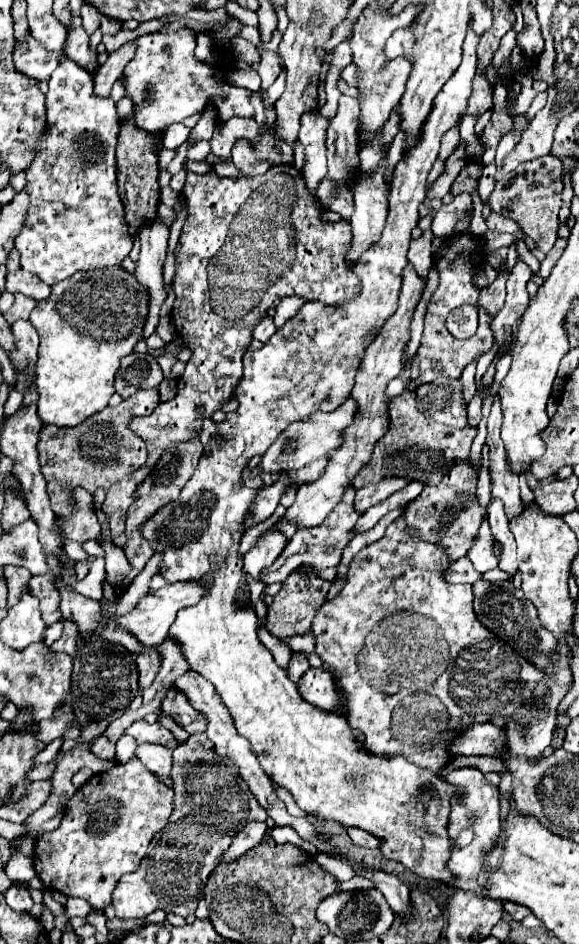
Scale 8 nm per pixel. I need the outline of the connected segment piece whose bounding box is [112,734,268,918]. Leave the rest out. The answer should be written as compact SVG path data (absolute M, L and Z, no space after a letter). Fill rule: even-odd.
M192 734L184 744L178 744L172 754L170 778L174 812L168 826L160 832L160 840L156 840L158 846L150 846L140 868L122 876L114 888L112 906L116 918L144 918L158 908L182 918L194 914L204 896L208 876L228 850L232 838L248 822L264 822L268 818L248 790L248 784L240 778L236 762L220 758L214 750L214 742L208 740L206 734ZM240 806L246 806L242 808L244 812L236 812Z

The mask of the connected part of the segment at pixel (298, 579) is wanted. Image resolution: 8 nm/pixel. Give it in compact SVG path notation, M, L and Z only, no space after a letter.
M308 564L292 570L288 574L288 578L282 582L282 590L274 596L274 600L270 604L270 612L268 612L268 620L266 620L266 630L272 636L276 636L276 638L288 638L288 636L304 634L306 630L310 630L312 618L314 618L318 606L324 604L330 586L332 586L332 582L322 580L314 572L314 568L308 566Z

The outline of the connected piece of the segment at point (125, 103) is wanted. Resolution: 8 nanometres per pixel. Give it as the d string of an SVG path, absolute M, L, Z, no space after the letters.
M128 94L116 104L116 112L118 112L118 122L120 122L120 124L122 124L124 120L130 120L130 114L134 114L134 108L132 108L132 100L130 100Z

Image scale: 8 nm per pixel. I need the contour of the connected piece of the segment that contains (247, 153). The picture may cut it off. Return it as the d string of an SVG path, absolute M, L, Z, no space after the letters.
M238 140L232 148L232 164L238 168L238 176L258 176L264 174L270 166L268 162L260 162L254 156L254 148L248 140Z

